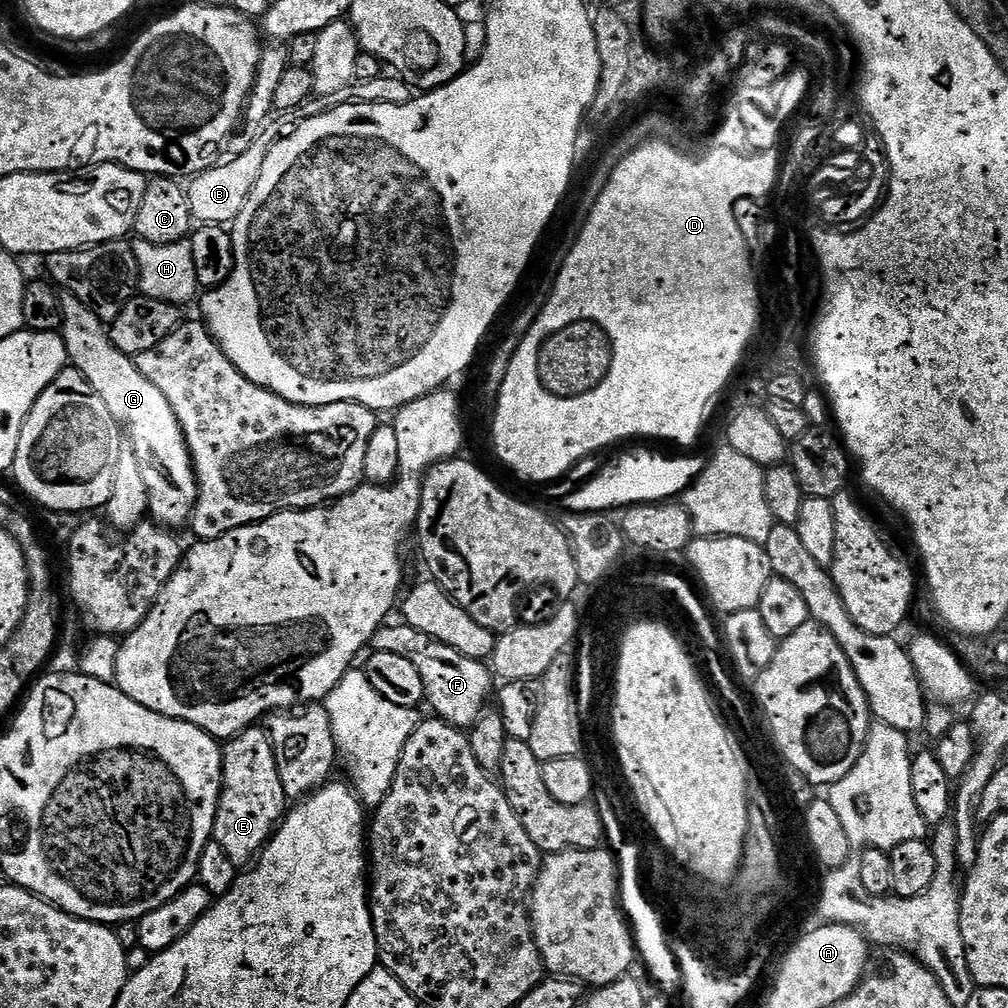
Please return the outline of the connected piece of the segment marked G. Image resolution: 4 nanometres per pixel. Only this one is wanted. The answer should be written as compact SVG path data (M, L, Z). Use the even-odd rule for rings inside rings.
M67 294L61 295L60 305L64 315L62 335L71 367L79 370L86 382L94 386L98 398L106 402L110 414L114 414L130 439L131 451L136 453L138 466L142 466L142 475L150 489L151 519L172 530L179 529L179 524L187 525L200 496L200 484L196 469L192 467L184 430L170 402L166 402L166 394L138 370L133 357L122 354L112 345L105 321L97 318L95 310Z

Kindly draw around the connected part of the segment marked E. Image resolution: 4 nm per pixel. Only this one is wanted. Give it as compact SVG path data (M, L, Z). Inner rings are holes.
M253 726L231 737L222 748L222 787L212 831L212 839L230 854L230 862L248 866L259 857L286 815L284 803L284 787L269 733Z

